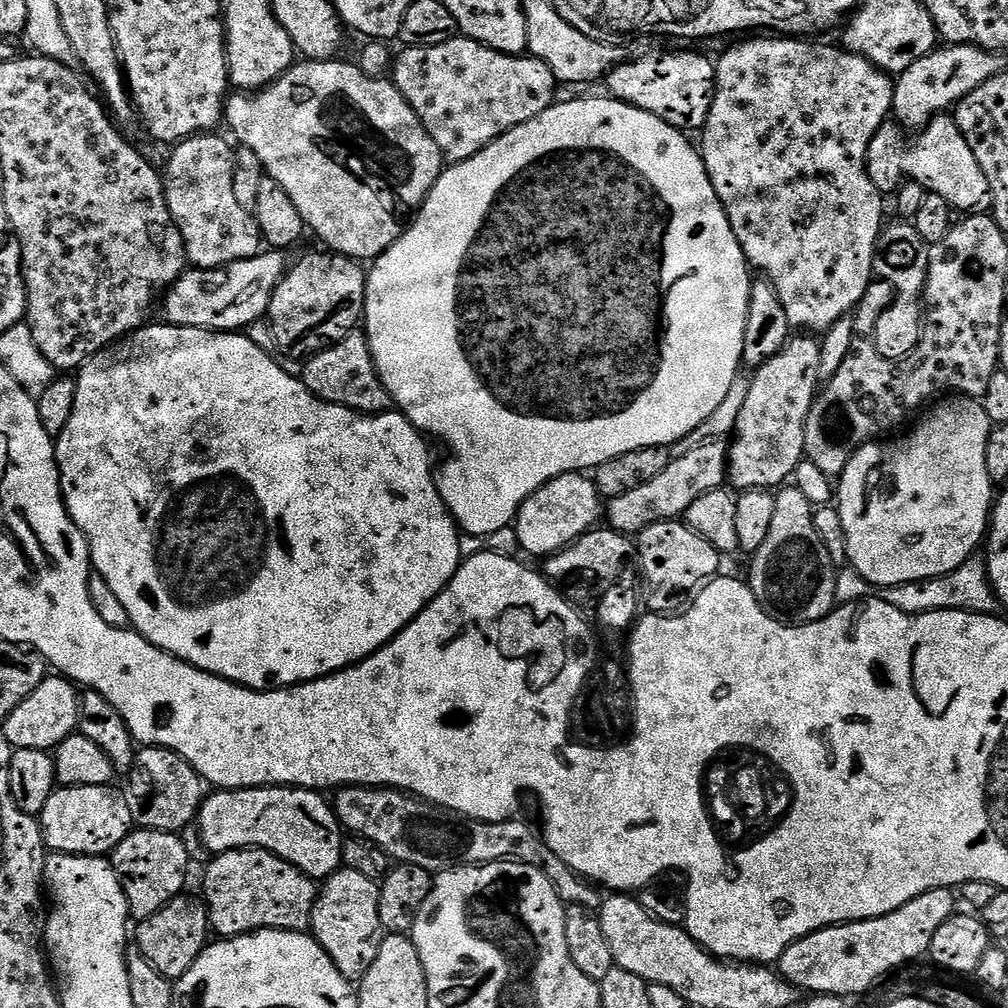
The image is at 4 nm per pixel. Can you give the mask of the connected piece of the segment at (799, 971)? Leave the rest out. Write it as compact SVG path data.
M935 888L906 902L906 906L890 914L882 914L873 920L855 920L849 924L823 928L789 944L788 949L779 958L778 971L787 984L792 984L804 994L841 998L863 997L887 977L884 976L887 972L892 972L895 968L900 968L903 964L908 964L927 953L930 942L934 942L934 934L938 934L938 926L942 926L942 922L946 922L957 911L956 904L958 905L958 896L953 889Z

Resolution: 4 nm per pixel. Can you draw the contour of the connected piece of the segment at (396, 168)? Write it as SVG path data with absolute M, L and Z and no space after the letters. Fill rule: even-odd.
M340 58L296 62L273 84L259 89L255 94L229 95L224 106L224 120L232 127L233 134L240 139L239 143L245 148L254 150L254 154L258 154L265 177L278 182L278 186L282 186L282 190L290 194L290 202L294 202L298 214L302 214L305 229L311 235L313 232L325 244L321 244L325 249L357 262L375 261L377 256L381 256L383 252L390 250L390 246L394 246L394 242L398 242L398 238L404 233L414 214L420 211L425 198L446 167L444 156L438 150L438 142L430 138L426 126L422 126L418 114L414 114L410 102L406 102L406 98L398 91L395 83L388 78L367 76L355 63L343 64Z

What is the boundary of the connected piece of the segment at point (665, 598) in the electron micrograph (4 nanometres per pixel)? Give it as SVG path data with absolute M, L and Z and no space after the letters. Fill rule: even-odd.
M663 520L638 533L639 560L640 568L644 571L647 611L652 614L676 614L685 607L693 593L703 588L721 571L722 553L710 546L710 542L706 542L706 538L688 527L687 523Z

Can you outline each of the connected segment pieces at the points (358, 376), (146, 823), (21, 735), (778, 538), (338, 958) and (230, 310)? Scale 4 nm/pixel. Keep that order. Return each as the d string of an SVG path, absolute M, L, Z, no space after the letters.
M357 330L342 342L316 353L304 364L304 385L320 400L331 404L341 404L356 412L379 414L389 411L390 397L376 369L367 335Z
M144 746L137 751L130 779L134 820L140 828L180 834L183 833L183 828L188 828L191 824L193 827L206 799L206 781L198 774L198 770L194 770L189 760L183 760L177 752L172 752L169 748Z
M45 675L44 680L30 698L26 698L2 721L2 731L12 743L13 749L54 750L67 736L73 735L80 727L80 697L77 685L59 675Z
M784 486L775 493L774 519L770 521L770 531L762 542L762 547L751 557L752 573L746 576L746 583L751 588L754 598L762 606L766 614L784 624L813 624L832 613L837 607L836 595L834 594L834 582L838 566L832 560L830 550L818 538L818 530L814 530L814 507L806 500L802 491L795 486Z
M345 867L319 885L310 932L347 980L359 982L366 970L370 970L374 958L378 958L378 946L382 946L386 935L378 914L379 897L377 881Z
M264 250L260 255L227 264L225 268L192 268L186 270L178 282L168 289L163 297L163 319L175 324L177 328L211 328L214 332L235 332L247 328L265 319L268 307L272 301L272 291L278 287L286 271L285 253L280 250Z

